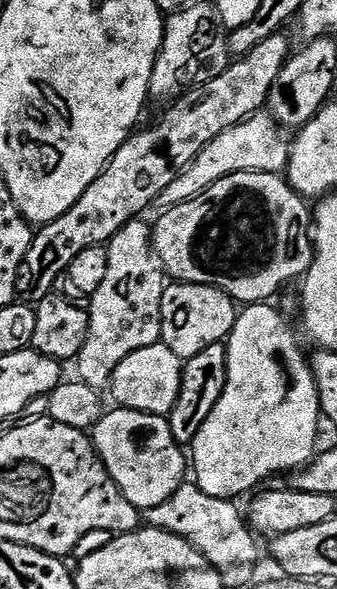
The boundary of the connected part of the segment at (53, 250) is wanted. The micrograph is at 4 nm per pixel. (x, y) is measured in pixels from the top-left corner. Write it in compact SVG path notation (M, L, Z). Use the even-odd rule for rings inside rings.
M280 31L269 35L269 39L257 43L253 51L232 60L221 75L184 92L152 129L132 133L117 155L109 159L101 175L89 183L89 191L85 191L65 215L53 219L53 223L42 226L32 236L25 268L19 275L18 296L30 303L52 296L55 280L66 274L69 263L73 263L85 247L106 246L121 227L143 215L150 205L154 206L161 191L184 173L189 163L193 163L221 131L229 131L229 127L246 117L256 116L266 106L269 91L293 52L293 44L285 34Z

